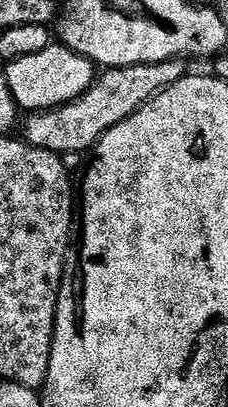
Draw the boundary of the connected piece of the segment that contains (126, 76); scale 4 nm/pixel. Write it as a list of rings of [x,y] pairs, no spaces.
[[[166,60],[100,71],[89,90],[75,100],[62,104],[60,108],[30,113],[21,124],[22,139],[35,148],[58,152],[64,158],[70,158],[74,152],[90,153],[109,129],[128,120],[142,104],[188,75],[189,68],[186,66],[183,60]]]

